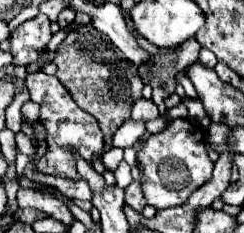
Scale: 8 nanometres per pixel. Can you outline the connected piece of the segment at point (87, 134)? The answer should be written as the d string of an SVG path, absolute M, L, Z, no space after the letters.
M31 72L25 76L25 84L29 90L29 96L33 102L41 104L41 116L39 120L45 124L47 128L47 152L43 158L37 160L37 168L45 174L57 174L63 178L71 178L71 180L79 180L77 172L75 172L75 162L71 156L71 150L77 150L85 160L91 162L91 158L95 154L103 154L103 134L101 128L97 124L97 120L83 112L75 100L71 98L71 94L65 90L65 86L61 86L61 82L55 76L47 76L45 72Z

